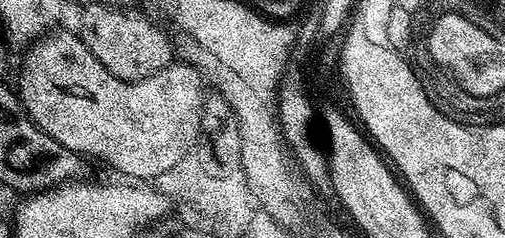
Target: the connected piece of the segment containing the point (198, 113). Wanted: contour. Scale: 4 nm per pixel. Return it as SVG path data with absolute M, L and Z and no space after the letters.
M54 30L35 40L29 45L26 61L22 64L22 77L16 83L16 91L22 101L22 106L30 115L30 120L40 130L44 130L44 134L48 134L52 138L56 138L56 142L60 142L60 146L64 146L68 150L77 152L83 158L91 156L94 160L99 160L102 164L107 164L110 168L115 168L119 172L119 177L129 178L134 182L150 182L157 176L162 178L170 165L181 165L187 159L185 157L194 148L194 143L198 140L198 135L202 132L202 84L204 88L204 77L197 68L193 68L191 64L185 62L171 62L165 68L157 71L154 75L144 78L143 80L121 80L112 74L108 74L108 70L104 70L104 66L96 58L96 54L92 54L92 50L88 50L88 46L82 41L81 35L65 30Z

